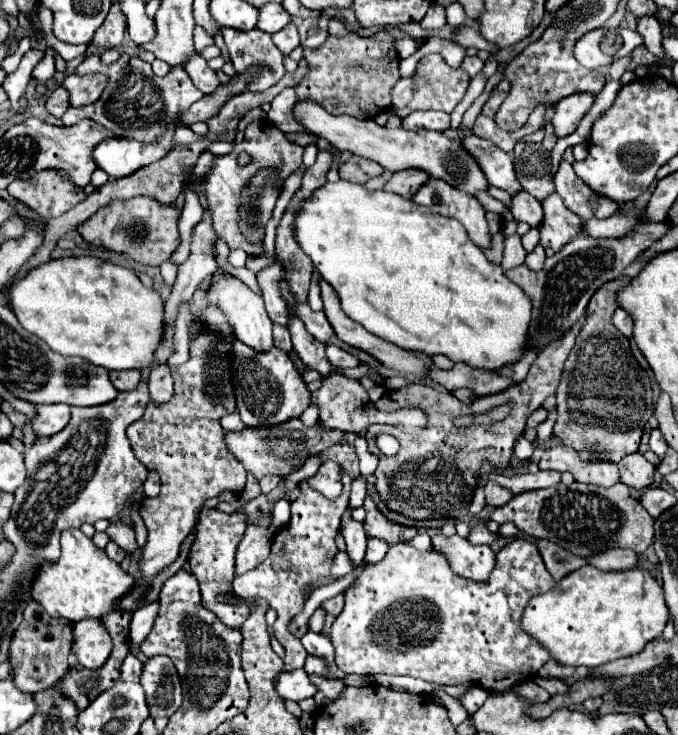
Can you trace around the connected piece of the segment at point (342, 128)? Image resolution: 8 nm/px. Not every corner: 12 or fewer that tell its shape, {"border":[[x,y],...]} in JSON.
{"border":[[297,102],[295,118],[339,152],[417,168],[475,196],[489,188],[459,140],[389,130]]}

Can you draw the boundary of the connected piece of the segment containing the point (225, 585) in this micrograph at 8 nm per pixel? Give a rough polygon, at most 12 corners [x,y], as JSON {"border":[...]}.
{"border":[[201,510],[189,548],[201,604],[225,626],[239,628],[245,604],[221,604],[235,576],[243,512]]}

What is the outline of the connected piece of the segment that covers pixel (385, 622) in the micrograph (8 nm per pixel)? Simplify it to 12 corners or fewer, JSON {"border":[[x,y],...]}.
{"border":[[509,542],[487,582],[391,546],[331,626],[345,674],[489,692],[549,652],[521,628],[555,588]]}

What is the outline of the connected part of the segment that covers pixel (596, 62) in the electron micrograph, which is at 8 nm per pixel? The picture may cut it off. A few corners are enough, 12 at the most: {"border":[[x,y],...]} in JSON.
{"border":[[599,28],[577,42],[575,58],[581,66],[597,70],[615,56],[601,50],[607,30]]}

